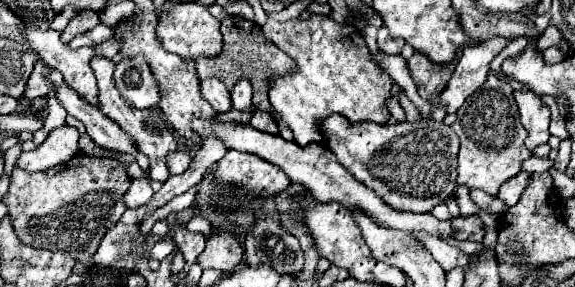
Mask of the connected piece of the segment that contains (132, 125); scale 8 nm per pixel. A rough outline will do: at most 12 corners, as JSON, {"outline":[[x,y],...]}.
{"outline":[[93,58],[99,110],[149,158],[149,178],[169,178],[177,150],[159,108],[137,110],[113,82],[115,64]]}

